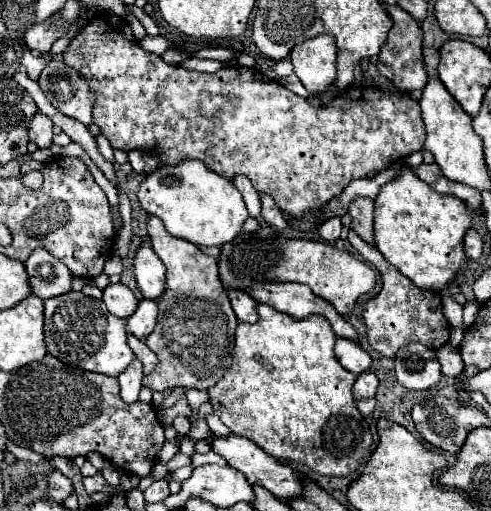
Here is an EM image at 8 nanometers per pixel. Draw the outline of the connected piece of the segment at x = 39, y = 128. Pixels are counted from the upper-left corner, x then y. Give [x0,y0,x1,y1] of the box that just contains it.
[30,114,52,148]

